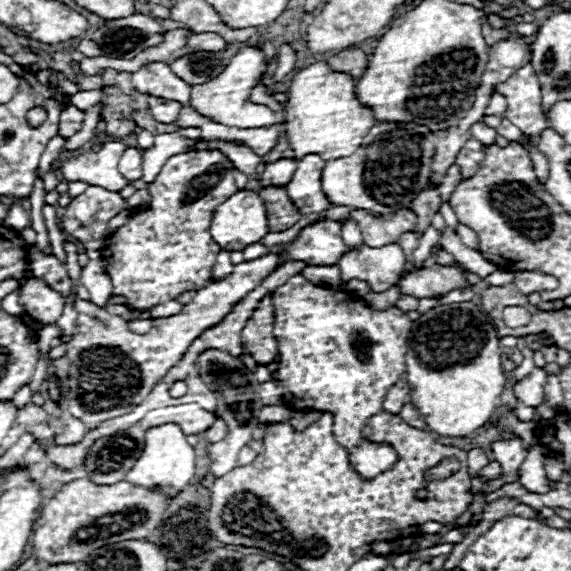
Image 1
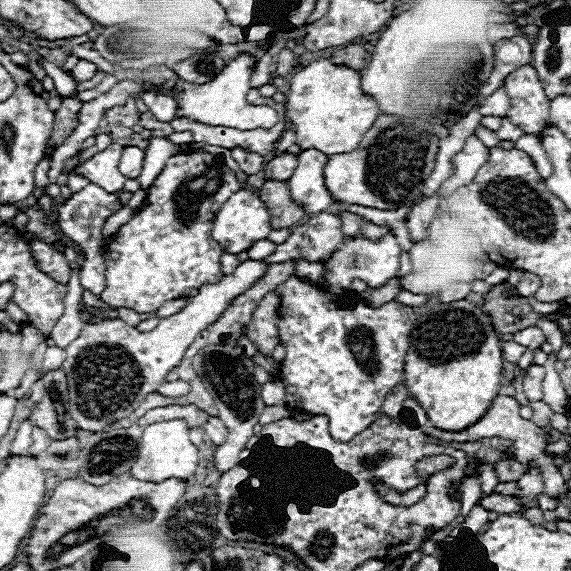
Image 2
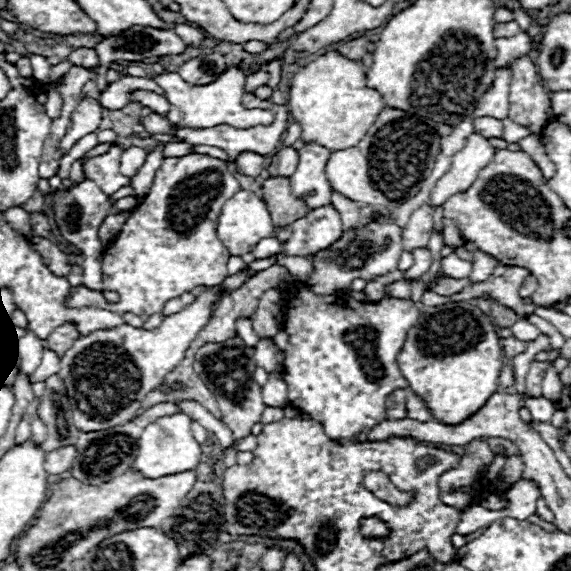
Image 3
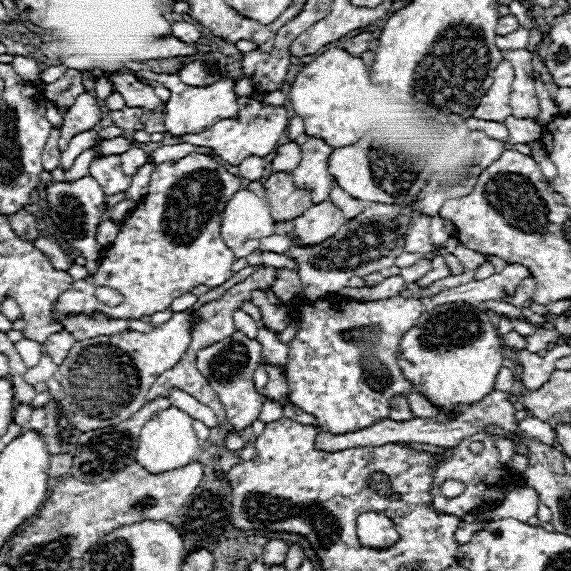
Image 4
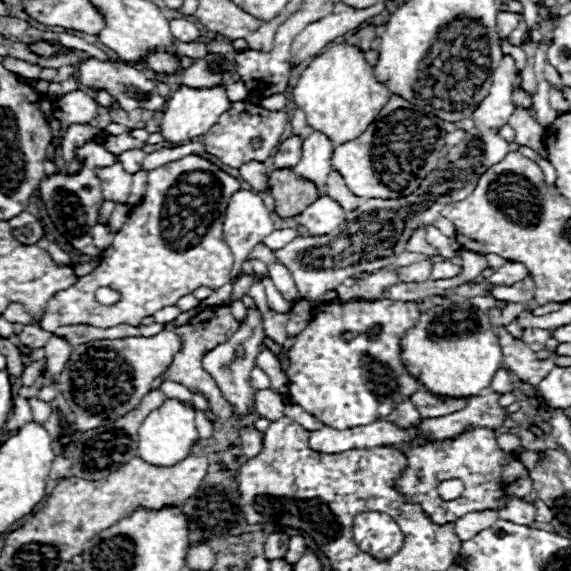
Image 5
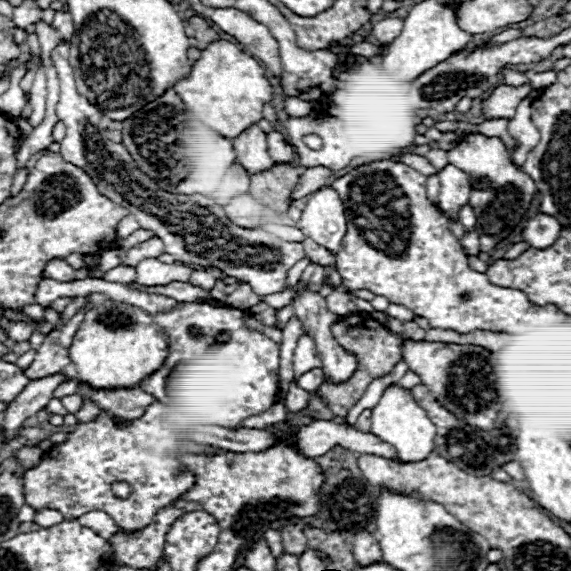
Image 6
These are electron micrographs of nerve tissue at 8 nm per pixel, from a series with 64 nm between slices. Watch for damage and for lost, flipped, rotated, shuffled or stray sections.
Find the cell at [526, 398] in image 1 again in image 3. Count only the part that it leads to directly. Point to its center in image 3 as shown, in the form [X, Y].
[538, 370]

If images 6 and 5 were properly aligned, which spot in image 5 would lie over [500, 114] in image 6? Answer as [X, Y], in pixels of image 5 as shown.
[70, 114]

